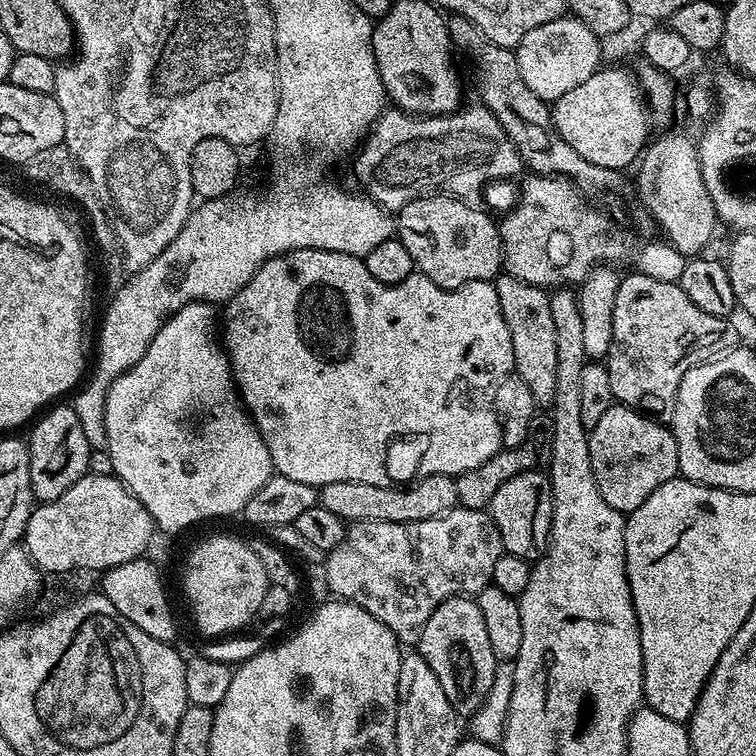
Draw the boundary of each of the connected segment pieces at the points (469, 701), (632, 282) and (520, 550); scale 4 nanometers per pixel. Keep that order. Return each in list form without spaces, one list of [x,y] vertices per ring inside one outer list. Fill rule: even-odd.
[[[451,596],[430,614],[430,622],[422,626],[422,634],[418,651],[422,658],[426,658],[426,666],[434,670],[442,690],[446,690],[446,698],[454,706],[454,710],[464,718],[471,717],[482,706],[482,702],[492,692],[492,684],[496,680],[498,661],[494,650],[490,650],[490,638],[486,635],[486,621],[482,619],[482,610],[478,610],[475,599],[471,596]]]
[[[637,270],[631,274],[621,279],[614,300],[613,340],[606,357],[612,398],[645,414],[668,414],[685,371],[702,357],[737,347],[736,328],[731,319],[698,310],[679,283],[660,282]]]
[[[544,470],[514,474],[514,478],[502,482],[502,486],[494,490],[494,498],[489,502],[487,511],[494,526],[498,526],[498,534],[507,555],[520,556],[529,562],[543,556],[548,537],[552,535],[552,493],[548,473]]]

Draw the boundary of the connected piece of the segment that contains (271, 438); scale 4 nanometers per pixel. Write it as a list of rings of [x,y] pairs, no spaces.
[[[294,250],[287,252],[284,256],[275,256],[270,258],[256,271],[254,278],[250,278],[250,282],[246,282],[246,286],[242,286],[242,290],[238,290],[238,294],[234,294],[234,298],[230,298],[222,308],[224,311],[224,320],[222,316],[222,344],[228,354],[228,362],[232,365],[232,378],[236,382],[236,387],[240,393],[240,399],[248,415],[255,422],[257,430],[262,434],[262,438],[266,442],[266,446],[270,449],[270,458],[272,459],[273,469],[279,475],[286,478],[294,478],[294,482],[306,482],[312,488],[319,489],[326,486],[330,482],[366,482],[366,486],[389,486],[390,481],[393,485],[404,486],[409,483],[410,477],[407,476],[408,468],[404,464],[392,464],[388,468],[388,455],[396,452],[400,448],[400,444],[396,440],[417,440],[416,448],[420,453],[416,456],[416,465],[413,466],[413,477],[421,476],[450,476],[458,477],[466,470],[474,470],[474,466],[482,466],[482,462],[486,462],[490,458],[494,458],[494,454],[500,451],[502,447],[502,430],[500,429],[500,420],[497,418],[495,411],[491,407],[479,408],[476,404],[464,400],[464,395],[471,388],[491,389],[497,380],[500,380],[508,373],[511,373],[516,367],[514,362],[514,342],[510,342],[510,330],[506,326],[506,318],[502,318],[502,306],[498,306],[498,294],[496,293],[496,285],[490,280],[479,280],[478,282],[470,282],[463,284],[457,288],[440,288],[434,282],[430,282],[430,278],[413,274],[407,276],[402,282],[397,284],[383,284],[378,282],[378,278],[374,278],[374,274],[370,274],[370,270],[366,270],[363,259],[359,256],[351,256],[350,254],[342,254],[338,250]]]

